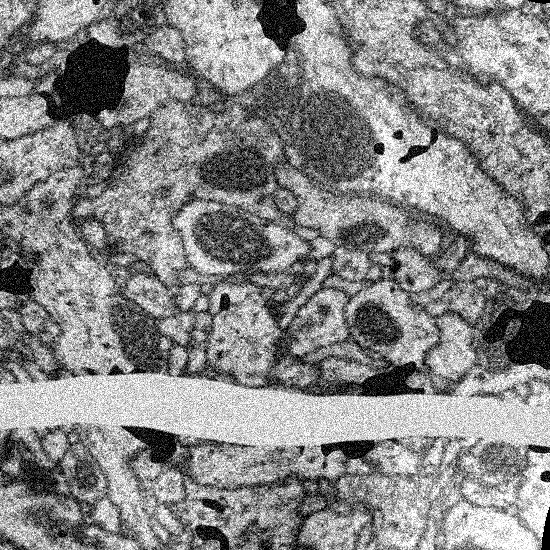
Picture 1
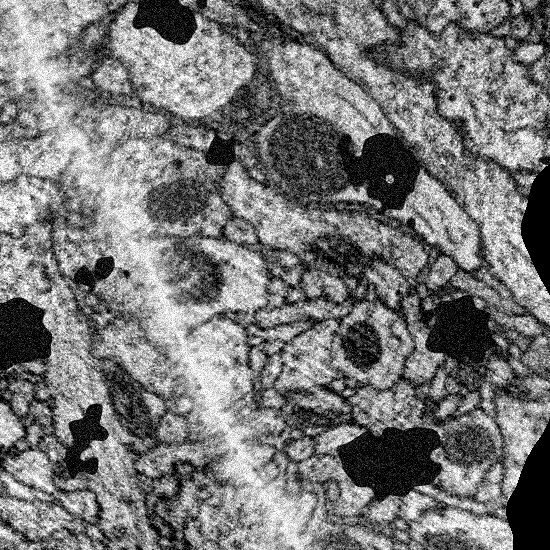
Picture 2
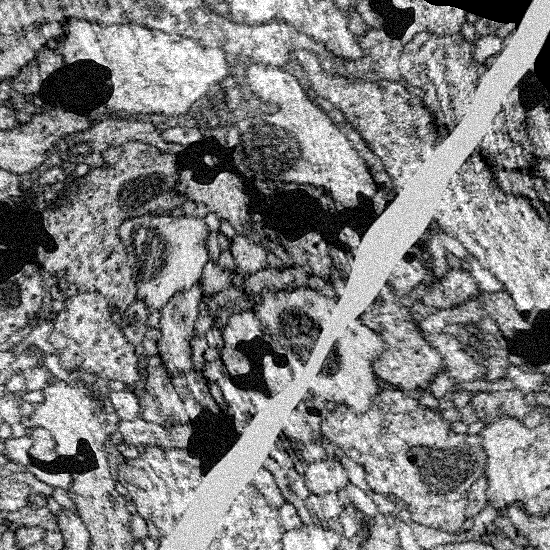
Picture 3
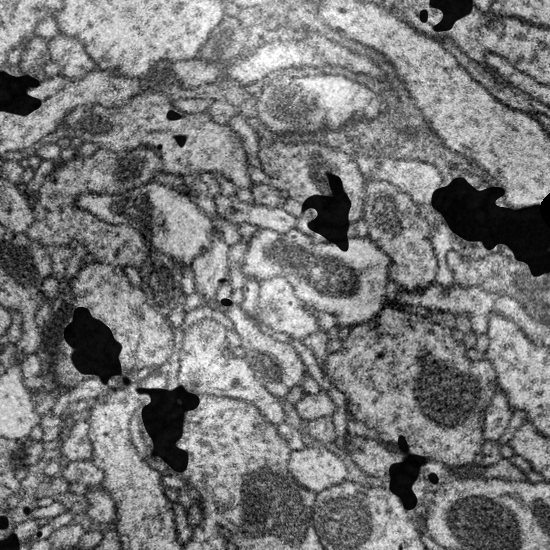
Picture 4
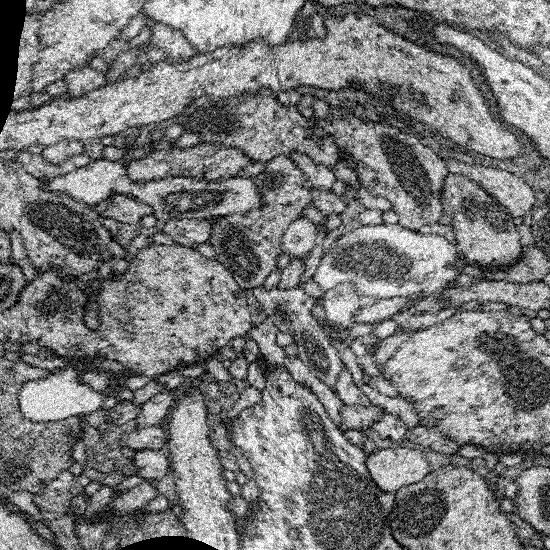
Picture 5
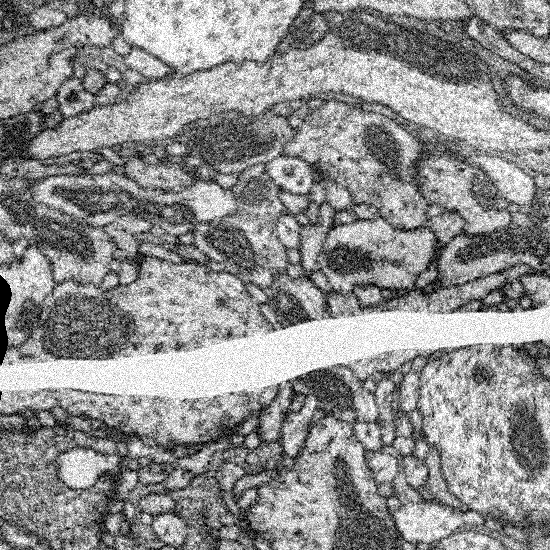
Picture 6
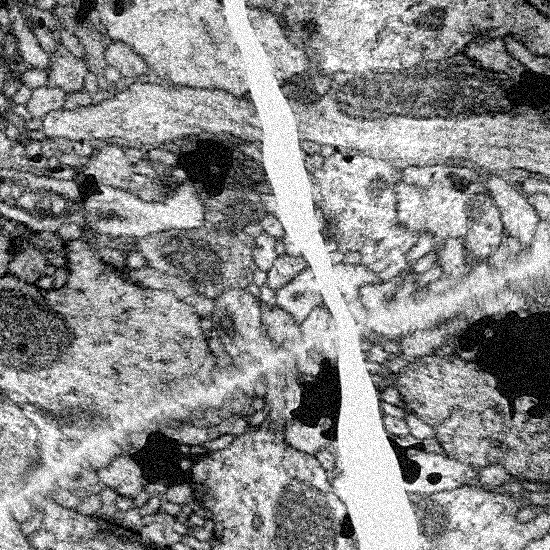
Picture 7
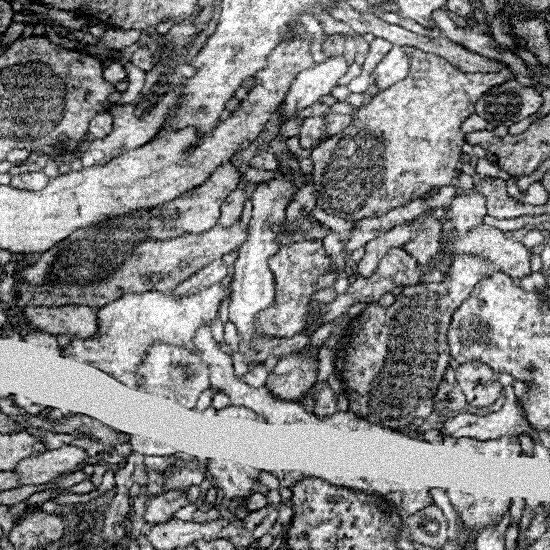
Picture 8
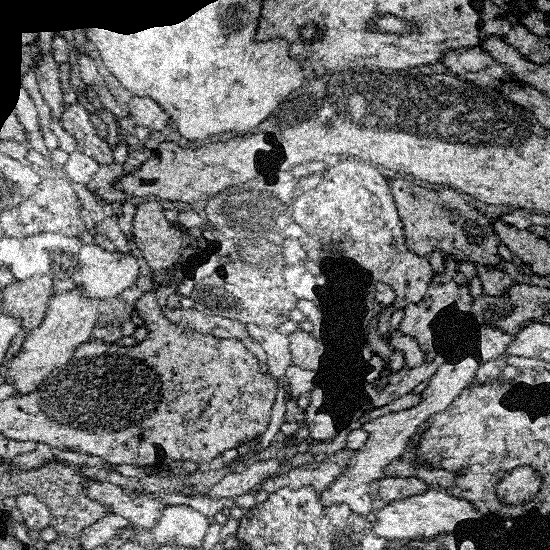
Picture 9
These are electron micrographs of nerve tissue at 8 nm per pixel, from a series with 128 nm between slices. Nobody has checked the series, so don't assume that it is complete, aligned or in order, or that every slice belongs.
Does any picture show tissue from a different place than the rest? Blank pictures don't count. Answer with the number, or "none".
8

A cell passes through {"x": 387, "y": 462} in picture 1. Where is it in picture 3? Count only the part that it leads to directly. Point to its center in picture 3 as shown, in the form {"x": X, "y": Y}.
{"x": 324, "y": 477}

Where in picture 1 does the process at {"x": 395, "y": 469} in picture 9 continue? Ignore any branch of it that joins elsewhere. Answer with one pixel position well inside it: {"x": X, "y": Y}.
{"x": 405, "y": 503}

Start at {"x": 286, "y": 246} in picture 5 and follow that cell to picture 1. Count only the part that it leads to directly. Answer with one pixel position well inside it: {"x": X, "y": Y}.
{"x": 244, "y": 339}

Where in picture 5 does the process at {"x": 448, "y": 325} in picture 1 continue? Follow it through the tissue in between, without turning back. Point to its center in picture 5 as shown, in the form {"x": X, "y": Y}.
{"x": 483, "y": 227}

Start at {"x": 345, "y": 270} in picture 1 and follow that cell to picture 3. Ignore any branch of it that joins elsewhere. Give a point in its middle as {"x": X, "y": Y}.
{"x": 245, "y": 257}

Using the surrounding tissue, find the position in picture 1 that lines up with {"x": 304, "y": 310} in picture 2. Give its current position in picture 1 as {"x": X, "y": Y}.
{"x": 317, "y": 275}

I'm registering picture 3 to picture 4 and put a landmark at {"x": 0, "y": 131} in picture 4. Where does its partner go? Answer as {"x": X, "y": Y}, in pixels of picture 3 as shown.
{"x": 6, "y": 152}

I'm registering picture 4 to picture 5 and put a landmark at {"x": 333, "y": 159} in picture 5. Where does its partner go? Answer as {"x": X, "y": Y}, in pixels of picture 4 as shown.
{"x": 236, "y": 160}

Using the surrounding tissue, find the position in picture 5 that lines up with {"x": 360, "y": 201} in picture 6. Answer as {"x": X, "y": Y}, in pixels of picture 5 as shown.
{"x": 379, "y": 201}

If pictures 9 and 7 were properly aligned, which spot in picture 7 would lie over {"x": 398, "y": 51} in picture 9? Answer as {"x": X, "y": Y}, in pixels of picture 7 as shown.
{"x": 409, "y": 50}

